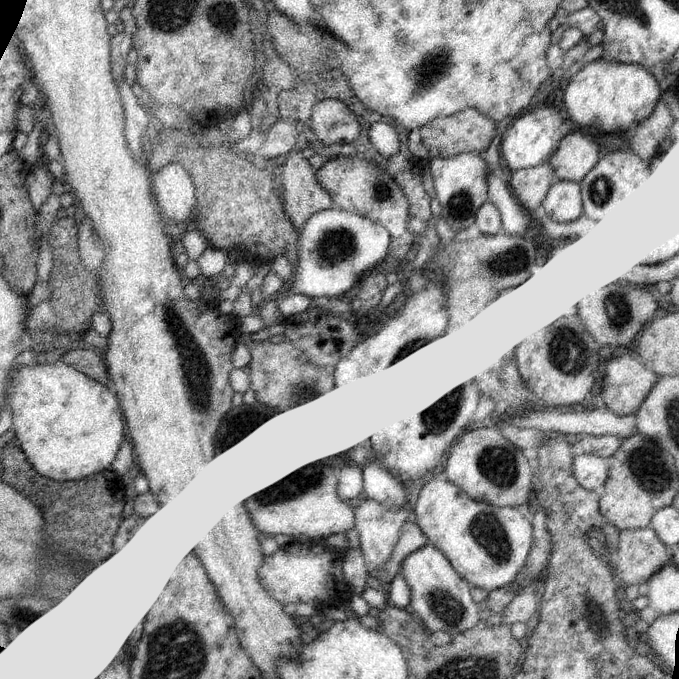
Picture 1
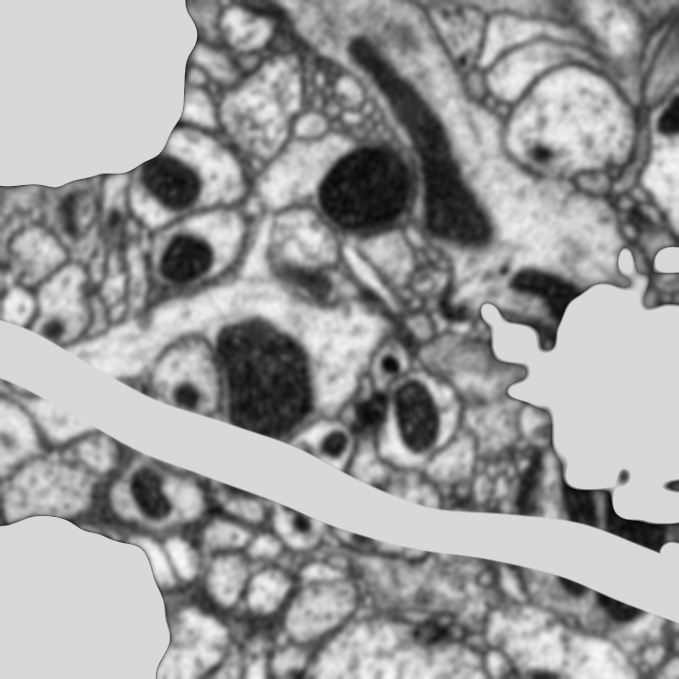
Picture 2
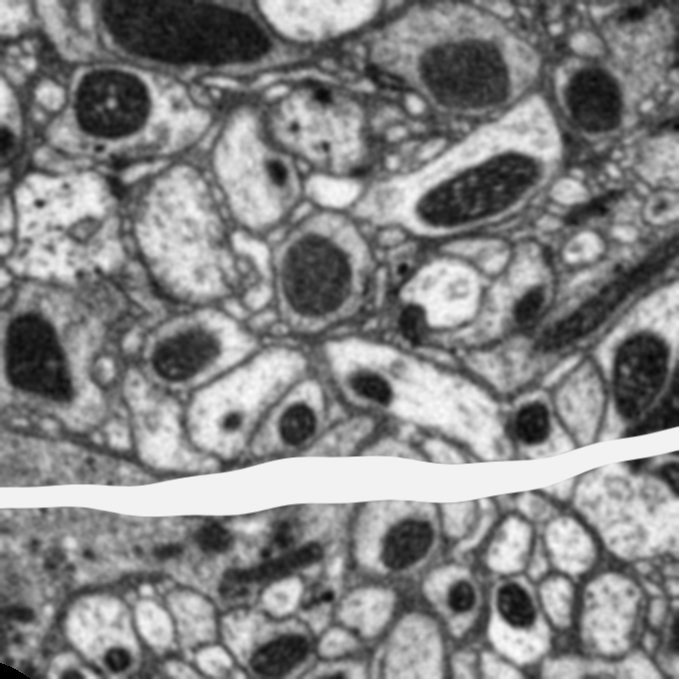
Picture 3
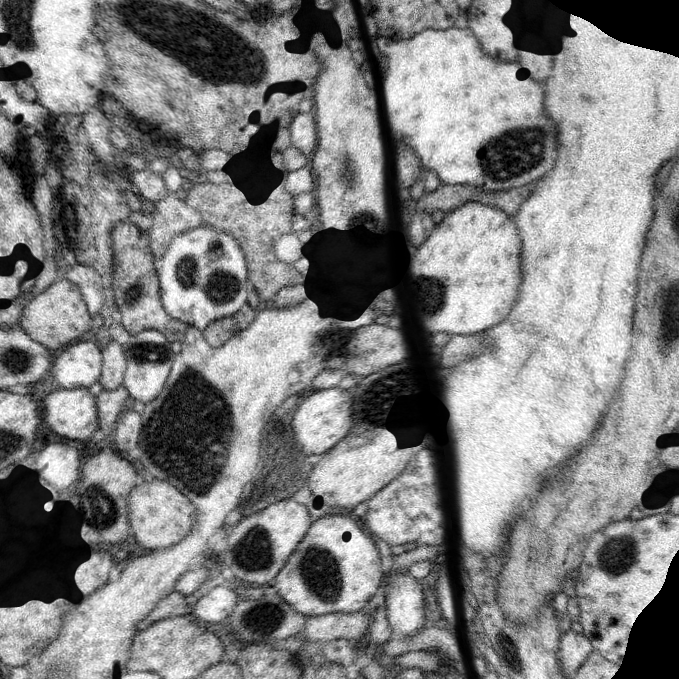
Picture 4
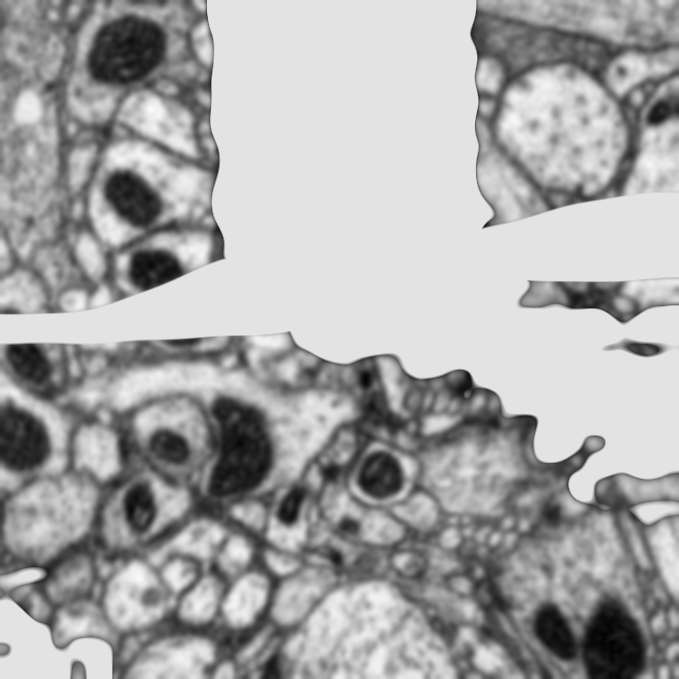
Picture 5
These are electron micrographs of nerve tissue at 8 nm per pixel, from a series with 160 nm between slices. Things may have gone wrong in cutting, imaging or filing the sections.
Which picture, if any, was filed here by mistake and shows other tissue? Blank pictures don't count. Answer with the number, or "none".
none

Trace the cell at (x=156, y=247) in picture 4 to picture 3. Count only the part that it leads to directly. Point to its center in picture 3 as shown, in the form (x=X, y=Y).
(x=490, y=251)

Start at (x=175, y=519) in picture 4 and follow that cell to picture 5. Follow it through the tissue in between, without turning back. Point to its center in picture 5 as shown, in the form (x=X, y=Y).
(x=176, y=434)

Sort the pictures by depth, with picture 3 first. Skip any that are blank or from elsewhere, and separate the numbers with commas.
3, 1, 5, 2, 4

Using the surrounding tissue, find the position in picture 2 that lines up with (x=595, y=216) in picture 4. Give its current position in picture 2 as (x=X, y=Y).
(x=645, y=32)

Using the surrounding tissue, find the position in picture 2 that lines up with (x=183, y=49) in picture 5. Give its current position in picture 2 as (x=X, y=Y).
(x=216, y=34)

